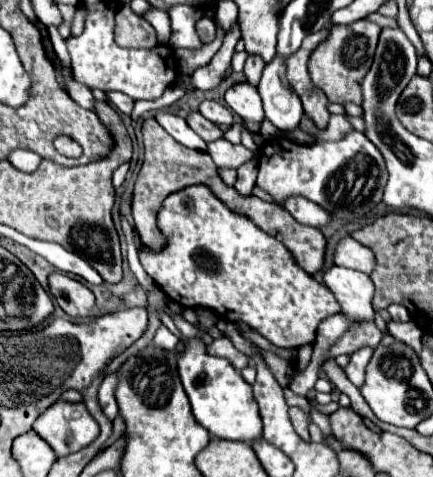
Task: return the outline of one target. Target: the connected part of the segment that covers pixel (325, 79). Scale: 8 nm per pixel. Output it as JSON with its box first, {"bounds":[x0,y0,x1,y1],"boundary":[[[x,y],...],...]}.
{"bounds":[308,20,380,106],"boundary":[[[358,20],[348,26],[336,24],[330,28],[326,42],[320,42],[320,46],[312,52],[312,58],[308,60],[310,78],[316,88],[324,90],[330,102],[338,102],[338,104],[354,102],[362,106],[360,82],[364,80],[364,74],[372,66],[374,50],[378,44],[378,34],[380,34],[380,26],[366,22],[366,20]]]}

